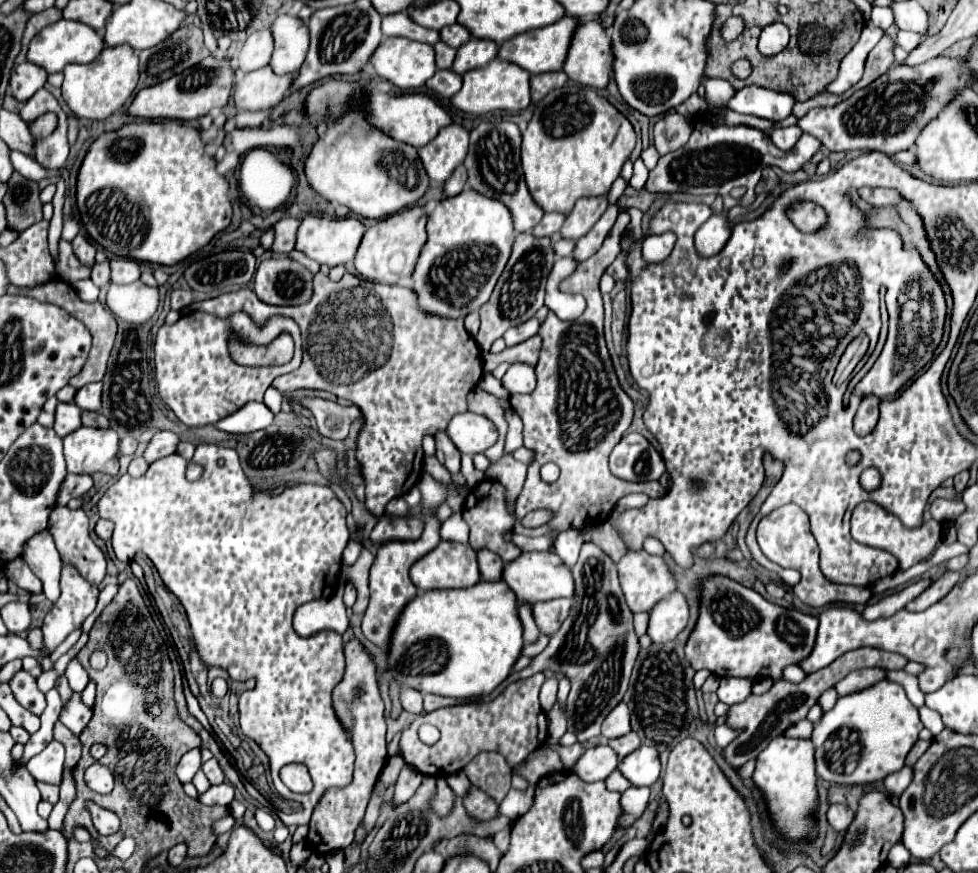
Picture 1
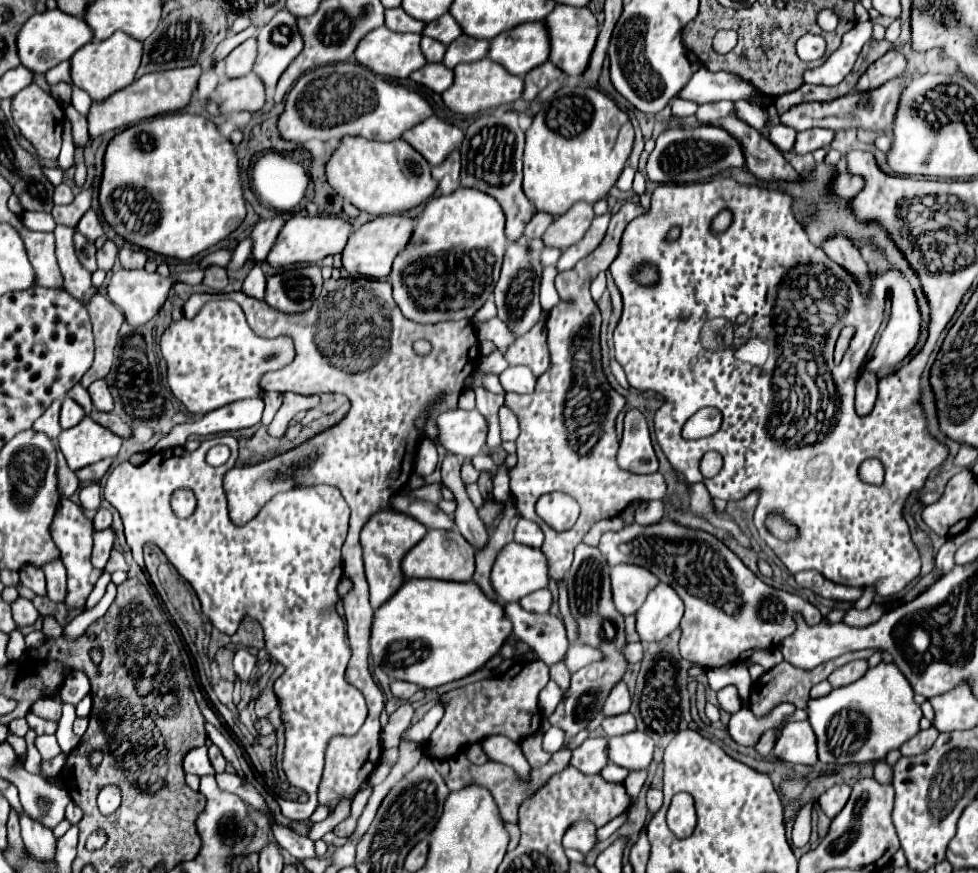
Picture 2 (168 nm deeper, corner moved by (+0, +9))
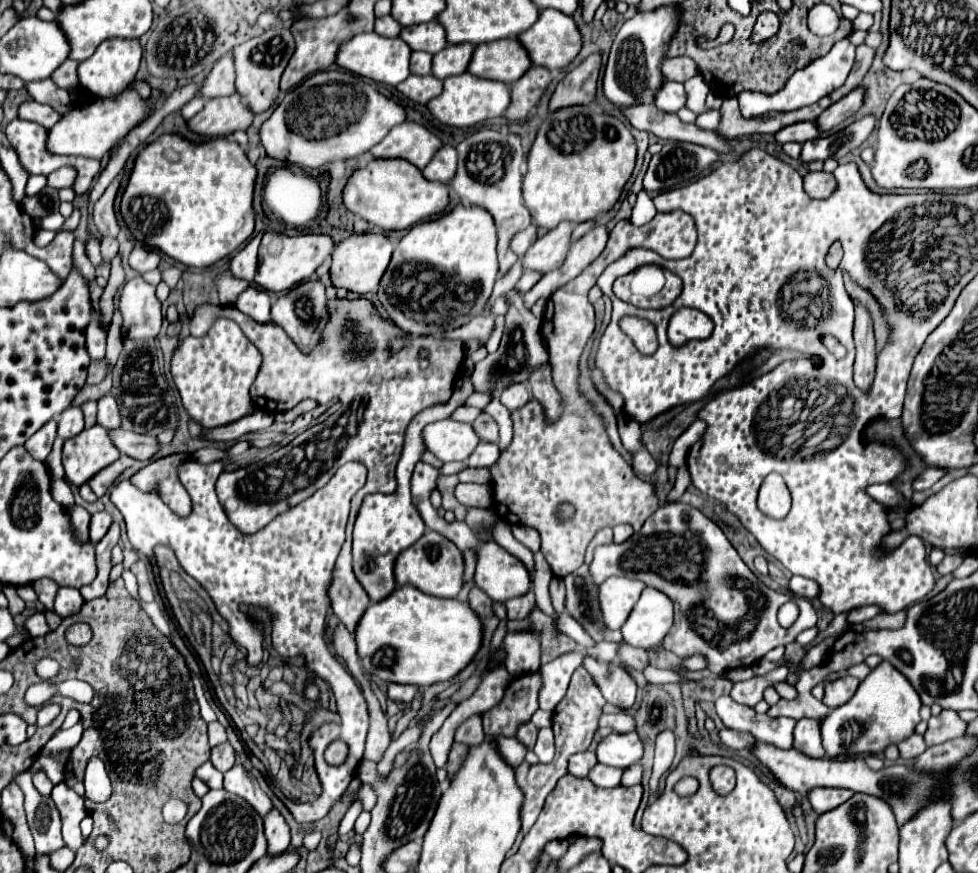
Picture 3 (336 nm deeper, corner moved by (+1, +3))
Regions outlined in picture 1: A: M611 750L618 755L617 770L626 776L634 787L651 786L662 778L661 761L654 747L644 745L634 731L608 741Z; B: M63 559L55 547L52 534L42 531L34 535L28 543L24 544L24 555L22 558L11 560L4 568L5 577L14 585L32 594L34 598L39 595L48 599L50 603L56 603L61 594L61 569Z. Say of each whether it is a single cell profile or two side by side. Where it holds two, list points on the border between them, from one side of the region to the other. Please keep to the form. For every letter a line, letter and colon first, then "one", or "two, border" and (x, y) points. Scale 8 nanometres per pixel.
A: two, border (642, 743), (631, 751), (619, 760)
B: two, border (20, 558), (41, 583), (42, 595)

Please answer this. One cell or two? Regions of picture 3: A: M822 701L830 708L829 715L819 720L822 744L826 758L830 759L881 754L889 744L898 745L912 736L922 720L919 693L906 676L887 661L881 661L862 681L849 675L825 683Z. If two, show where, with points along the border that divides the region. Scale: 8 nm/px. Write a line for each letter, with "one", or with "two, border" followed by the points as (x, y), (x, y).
A: two, border (860, 681), (854, 693), (847, 701), (839, 707), (830, 709)

